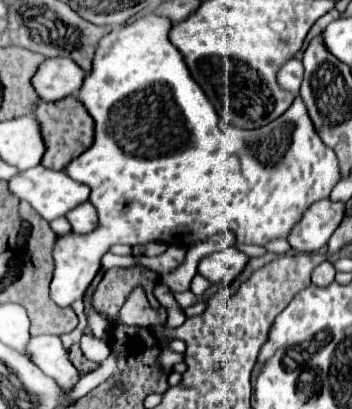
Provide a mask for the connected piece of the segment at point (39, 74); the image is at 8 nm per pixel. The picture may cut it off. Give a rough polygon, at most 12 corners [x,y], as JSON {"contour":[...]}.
{"contour":[[48,57],[32,77],[42,101],[78,91],[84,71],[68,57]]}

